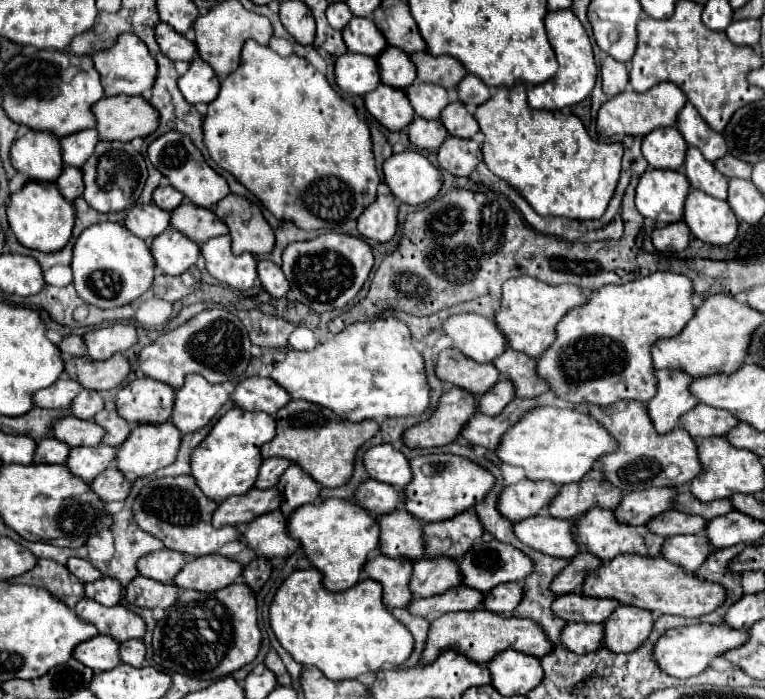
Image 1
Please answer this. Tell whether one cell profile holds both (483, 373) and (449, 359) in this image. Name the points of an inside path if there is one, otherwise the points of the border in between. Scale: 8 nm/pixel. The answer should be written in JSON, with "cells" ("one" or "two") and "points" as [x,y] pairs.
{"cells":"one","points":[[465,370]]}

